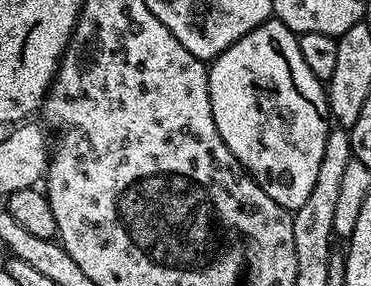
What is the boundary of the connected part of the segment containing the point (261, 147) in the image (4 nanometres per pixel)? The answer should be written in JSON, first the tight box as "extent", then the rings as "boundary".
{"extent":[207,19,329,210],"boundary":[[[277,19],[266,20],[210,61],[207,85],[213,122],[217,122],[225,146],[229,146],[273,202],[288,210],[300,208],[309,199],[313,182],[317,182],[321,154],[325,154],[329,113],[324,81],[318,80],[313,70],[305,66],[298,35]]]}

